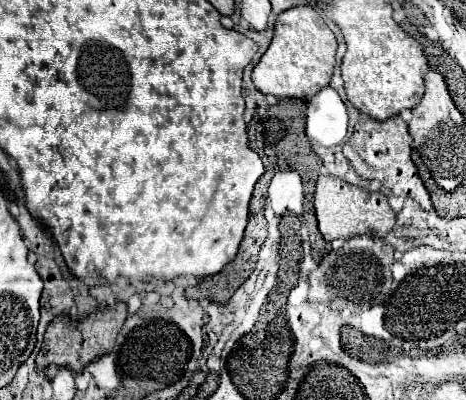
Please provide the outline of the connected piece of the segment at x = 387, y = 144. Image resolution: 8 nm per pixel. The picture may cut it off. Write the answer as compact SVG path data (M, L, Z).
M399 115L387 121L363 117L355 125L352 136L343 146L343 154L357 175L361 175L363 179L377 179L383 187L391 189L393 195L409 195L423 209L429 209L429 193L411 161L411 143L413 139L407 131L407 123Z

